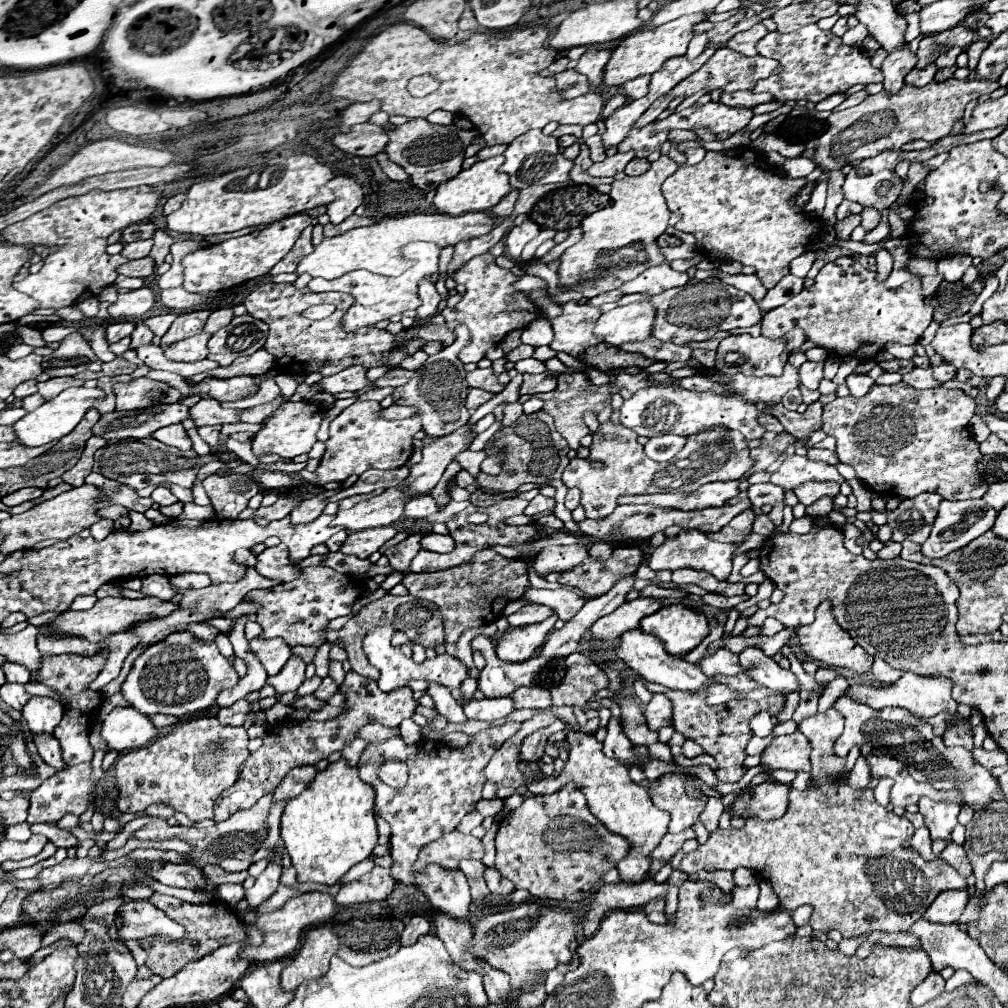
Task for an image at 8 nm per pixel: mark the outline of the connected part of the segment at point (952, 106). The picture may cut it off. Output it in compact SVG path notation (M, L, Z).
M949 78L945 82L931 82L923 88L905 84L895 96L887 96L887 92L879 92L873 96L867 96L859 106L847 108L847 110L833 110L827 118L829 128L819 136L819 142L815 146L815 154L811 160L815 162L815 168L819 168L827 176L827 206L821 216L825 224L835 224L835 210L843 202L841 186L845 182L843 166L847 166L853 160L869 158L885 150L899 150L909 140L939 140L949 134L955 122L963 118L963 110L967 102L977 100L983 94L991 94L997 90L997 82L983 82L983 80L955 80Z

